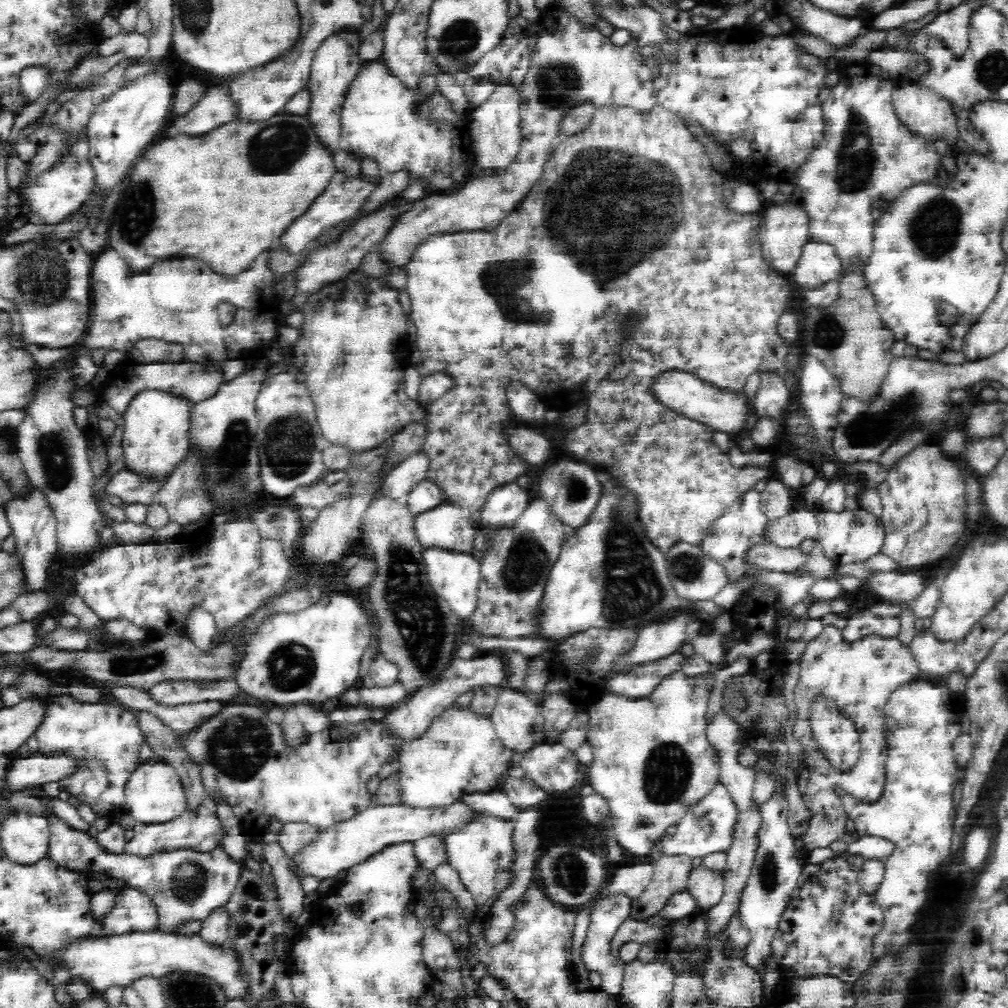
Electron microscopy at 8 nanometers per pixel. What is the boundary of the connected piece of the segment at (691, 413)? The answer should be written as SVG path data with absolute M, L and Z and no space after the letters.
M676 369L658 372L656 376L652 376L648 391L652 399L658 401L662 406L690 420L708 425L713 430L735 435L745 427L748 412L745 399L716 390L692 373Z

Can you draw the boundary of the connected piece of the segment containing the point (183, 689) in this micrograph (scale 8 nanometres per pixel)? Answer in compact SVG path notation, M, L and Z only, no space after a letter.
M166 681L146 691L156 705L168 708L181 704L232 700L237 692L238 686L234 681Z

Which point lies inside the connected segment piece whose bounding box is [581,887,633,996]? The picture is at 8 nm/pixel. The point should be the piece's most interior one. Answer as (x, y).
(607, 915)

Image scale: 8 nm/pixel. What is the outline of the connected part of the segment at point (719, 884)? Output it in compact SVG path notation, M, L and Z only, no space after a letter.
M697 868L692 870L687 882L690 894L695 898L697 908L710 910L720 902L725 887L721 873Z

